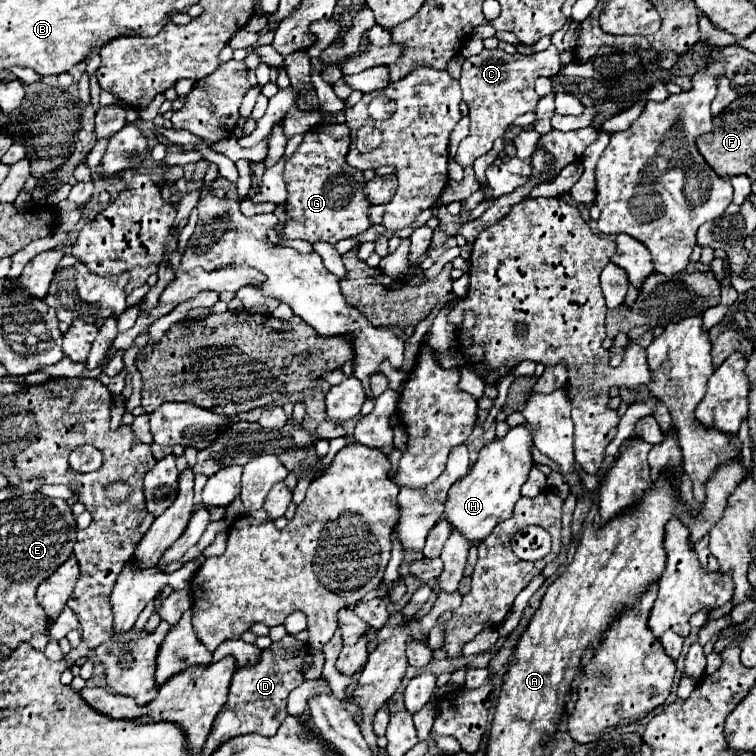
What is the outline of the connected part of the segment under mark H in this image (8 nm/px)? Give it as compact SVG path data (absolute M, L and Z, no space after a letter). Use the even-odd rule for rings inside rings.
M528 424L512 426L504 438L494 438L492 442L484 444L470 472L450 488L444 516L470 542L474 544L482 542L494 530L496 524L512 516L514 504L520 500L520 488L528 480L528 472L534 464L532 436L534 436L532 426Z

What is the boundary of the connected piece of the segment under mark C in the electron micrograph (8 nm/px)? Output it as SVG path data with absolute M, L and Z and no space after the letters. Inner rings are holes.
M548 46L538 54L506 54L504 50L488 50L484 48L480 54L470 56L462 64L462 76L458 78L464 102L470 112L470 134L460 142L454 160L466 168L472 162L486 154L494 140L504 134L504 130L512 124L512 120L520 114L532 112L538 102L538 94L534 92L534 80L538 76L556 76L560 72L560 54L556 46Z

